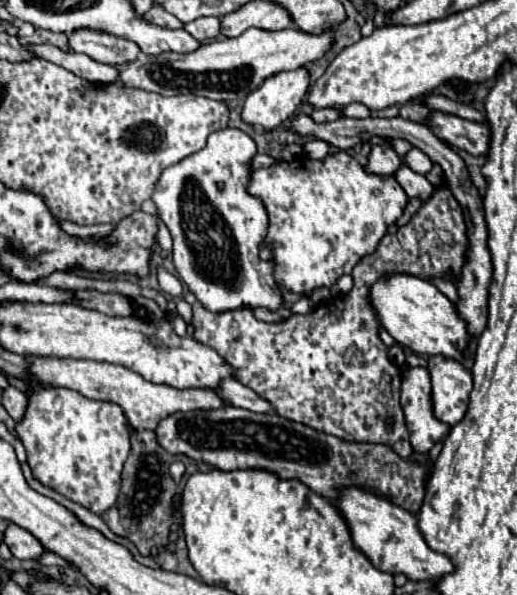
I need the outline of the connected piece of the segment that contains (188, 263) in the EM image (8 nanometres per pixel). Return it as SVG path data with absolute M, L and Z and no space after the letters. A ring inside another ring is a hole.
M226 128L210 134L204 150L168 166L156 182L154 204L160 210L162 222L168 226L174 248L172 262L190 292L210 310L226 312L236 308L270 308L278 310L282 298L275 295L244 253L241 245L220 247L216 238L218 177L235 164L250 164L256 154L254 140L236 128Z

